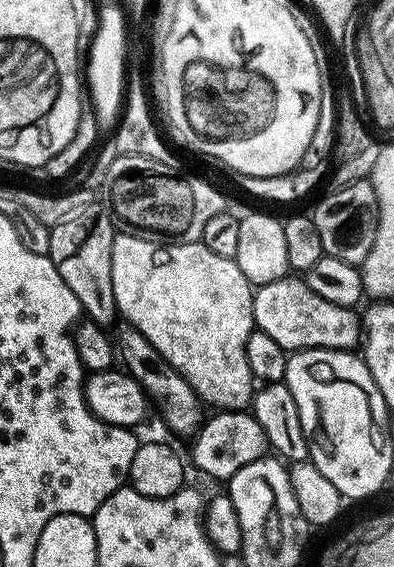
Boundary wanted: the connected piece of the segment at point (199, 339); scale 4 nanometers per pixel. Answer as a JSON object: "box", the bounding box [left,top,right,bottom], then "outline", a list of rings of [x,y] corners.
{"box":[112,231,256,411],"outline":[[[122,231],[115,236],[112,243],[112,291],[116,295],[116,303],[118,304],[121,320],[138,331],[152,345],[159,358],[169,368],[176,370],[194,388],[194,393],[199,401],[207,406],[215,405],[213,408],[218,411],[242,411],[249,406],[256,388],[255,378],[250,376],[248,355],[246,354],[246,344],[250,334],[255,332],[256,329],[254,323],[254,289],[249,279],[244,275],[244,271],[240,271],[240,267],[233,257],[216,255],[216,251],[208,251],[206,245],[197,241],[159,243],[157,240],[147,239],[142,235]]]}

